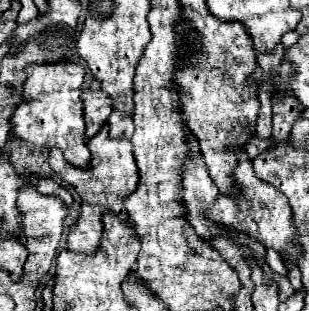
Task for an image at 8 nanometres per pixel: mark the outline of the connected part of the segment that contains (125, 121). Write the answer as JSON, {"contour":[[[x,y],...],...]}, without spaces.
{"contour":[[[113,111],[106,121],[111,130],[111,138],[129,138],[132,137],[135,126],[133,124],[133,111],[129,113],[121,113]]]}

